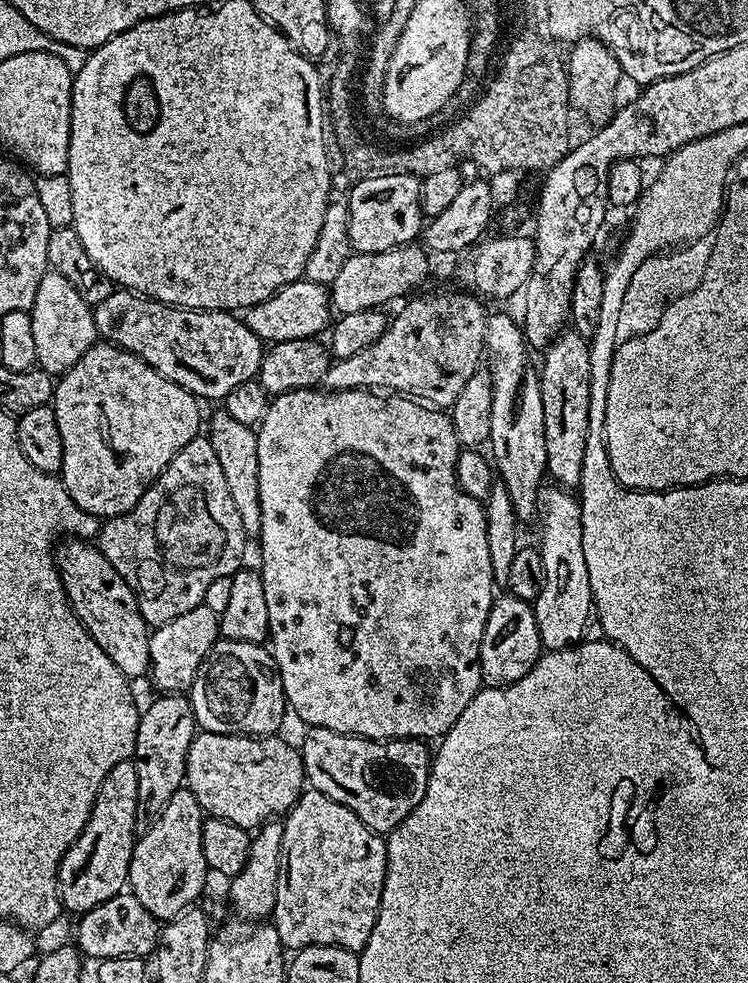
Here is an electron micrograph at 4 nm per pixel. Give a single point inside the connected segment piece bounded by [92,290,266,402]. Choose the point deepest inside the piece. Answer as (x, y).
(208, 352)

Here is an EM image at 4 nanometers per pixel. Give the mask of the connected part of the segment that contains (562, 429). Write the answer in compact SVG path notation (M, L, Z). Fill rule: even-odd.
M565 330L543 349L544 361L539 361L538 371L540 373L540 389L542 390L542 422L546 422L546 458L548 459L548 476L551 477L559 487L569 490L575 489L582 478L582 462L586 458L586 434L590 434L590 386L592 385L592 350L589 341L581 338L575 330Z

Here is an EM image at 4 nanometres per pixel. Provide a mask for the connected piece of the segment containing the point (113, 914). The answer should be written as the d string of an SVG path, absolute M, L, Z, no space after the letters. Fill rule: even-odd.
M128 890L102 902L102 906L94 906L94 910L83 913L77 920L80 921L76 924L75 947L92 962L127 956L148 958L155 953L156 944L160 941L161 921Z

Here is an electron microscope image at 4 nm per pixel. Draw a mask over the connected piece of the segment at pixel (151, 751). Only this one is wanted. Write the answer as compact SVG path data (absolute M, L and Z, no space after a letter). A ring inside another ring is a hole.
M167 693L155 698L156 700L141 713L139 733L135 738L135 754L132 759L138 779L137 833L150 830L158 814L162 814L170 795L176 793L183 785L189 747L198 731L192 703L185 695Z

